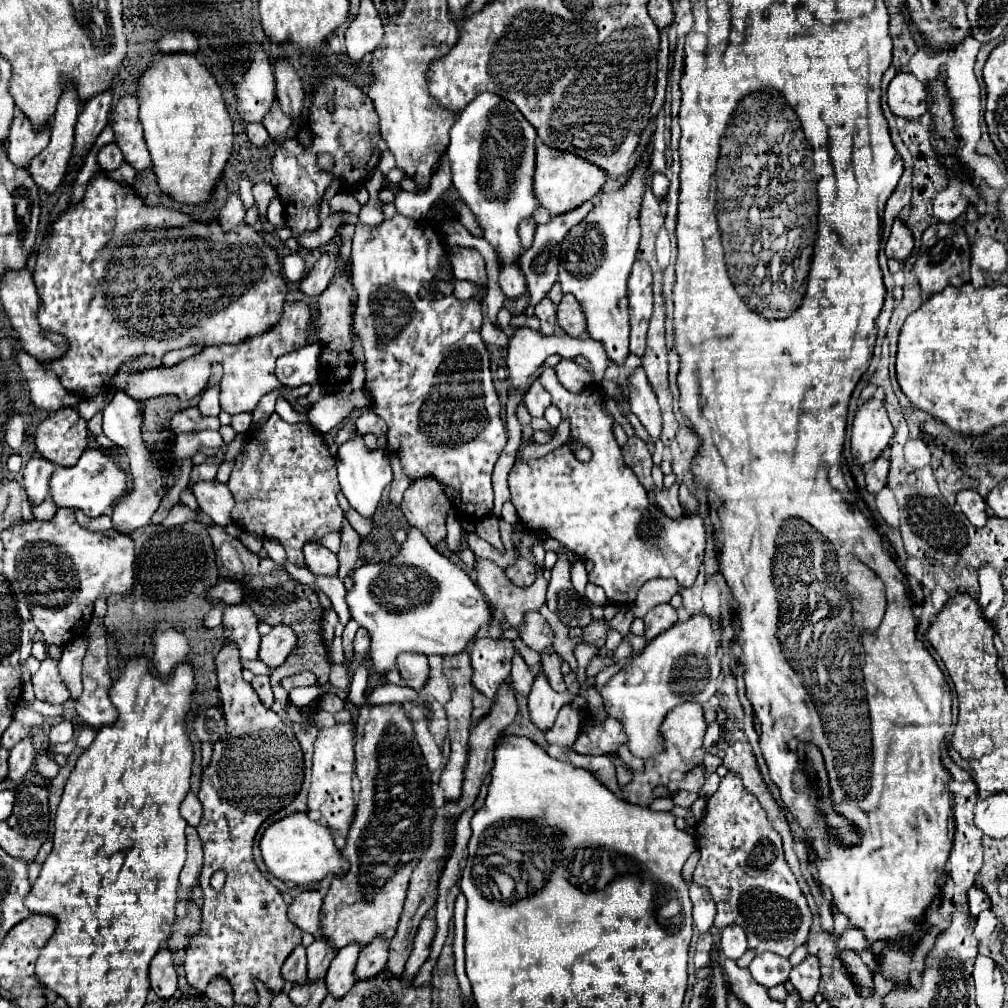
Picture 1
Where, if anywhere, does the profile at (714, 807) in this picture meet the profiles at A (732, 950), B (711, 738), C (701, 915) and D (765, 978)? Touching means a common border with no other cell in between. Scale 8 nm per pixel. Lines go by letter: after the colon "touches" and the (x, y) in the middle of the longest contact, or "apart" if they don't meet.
A: touches (742, 928)
B: apart
C: touches (711, 897)
D: touches (774, 952)

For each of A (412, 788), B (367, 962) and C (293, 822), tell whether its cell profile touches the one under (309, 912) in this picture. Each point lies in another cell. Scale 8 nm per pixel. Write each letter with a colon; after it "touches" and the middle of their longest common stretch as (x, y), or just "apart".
A: touches (319, 916)
B: apart
C: touches (307, 887)

